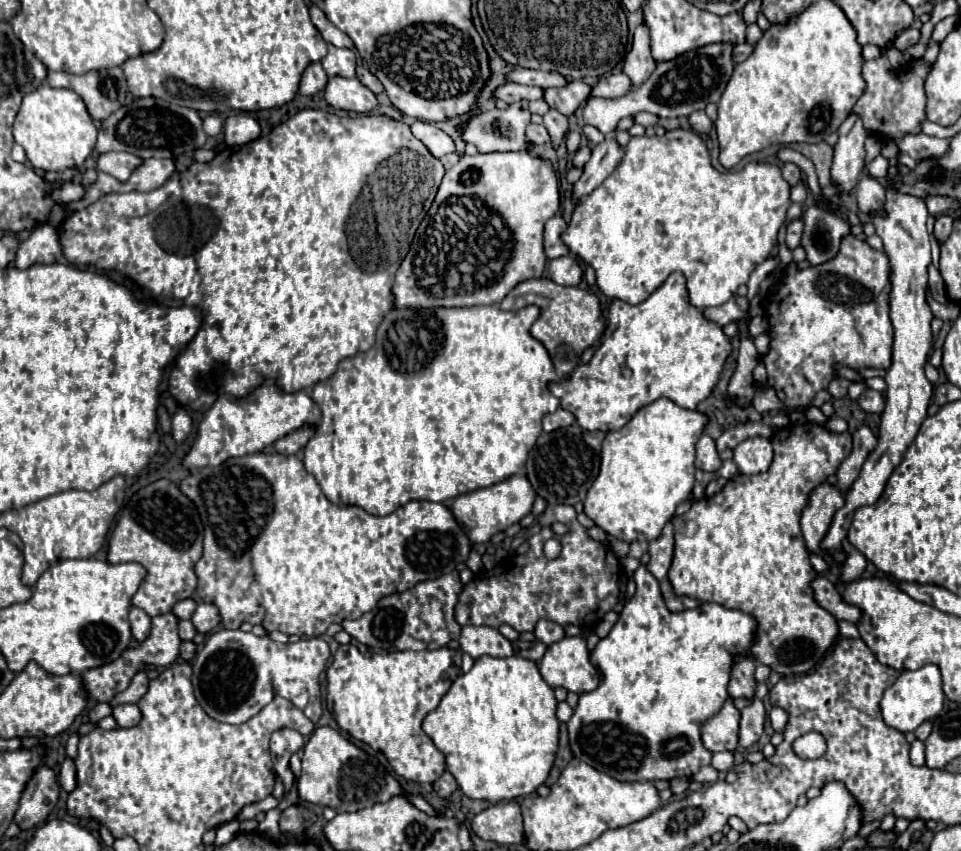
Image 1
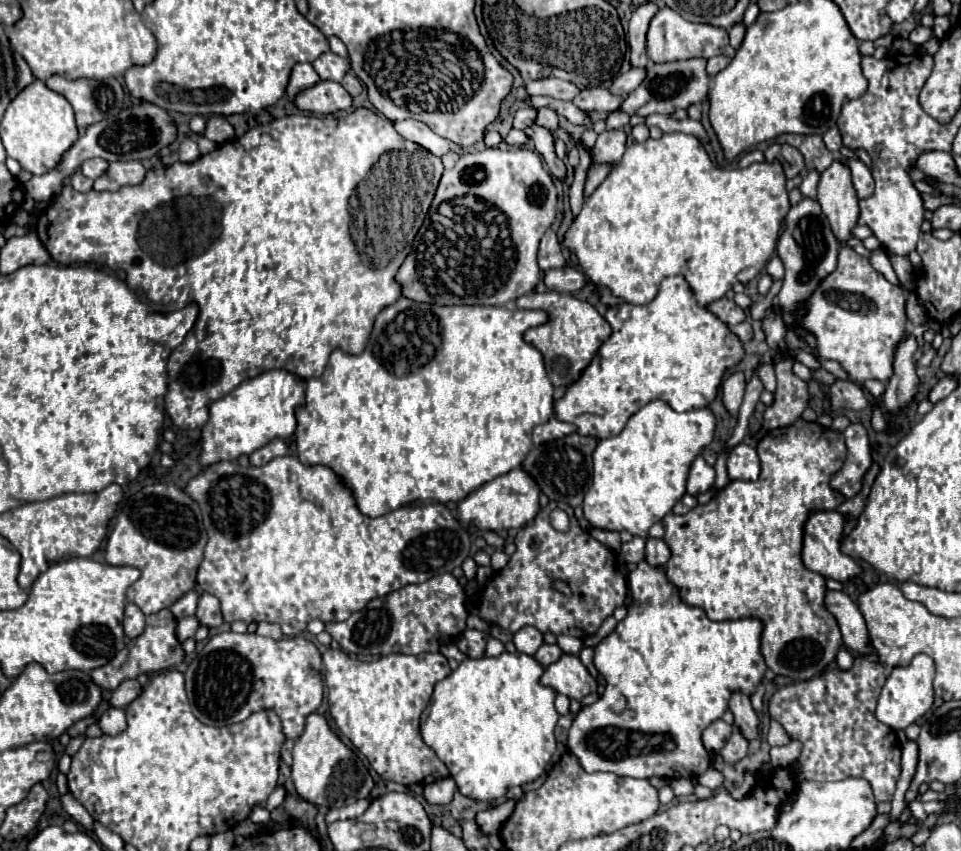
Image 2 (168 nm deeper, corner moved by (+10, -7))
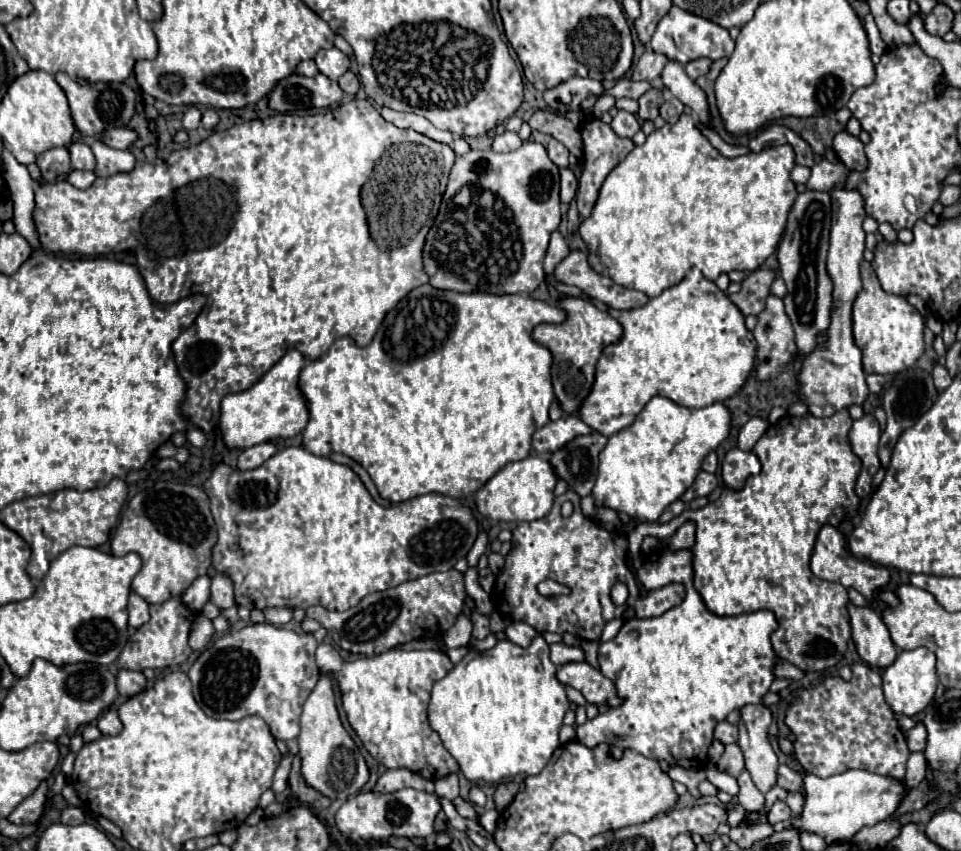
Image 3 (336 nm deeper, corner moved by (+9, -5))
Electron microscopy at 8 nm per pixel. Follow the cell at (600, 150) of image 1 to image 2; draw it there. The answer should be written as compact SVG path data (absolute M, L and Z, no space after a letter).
M622 129L618 131L604 131L598 135L598 141L592 149L592 163L596 165L610 165L614 167L626 149L626 133Z

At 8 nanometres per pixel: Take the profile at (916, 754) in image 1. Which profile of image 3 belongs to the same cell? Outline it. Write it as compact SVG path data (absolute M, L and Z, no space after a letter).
M917 721L915 727L909 729L905 735L907 735L909 751L923 751L923 749L925 749L925 743L927 743L927 731L925 731L923 721Z

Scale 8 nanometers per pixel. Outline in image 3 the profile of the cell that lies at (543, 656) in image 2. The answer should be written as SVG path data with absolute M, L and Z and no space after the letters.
M553 643L551 645L551 661L555 665L565 665L565 663L583 661L583 659L585 659L585 651L581 647L569 647L565 643Z

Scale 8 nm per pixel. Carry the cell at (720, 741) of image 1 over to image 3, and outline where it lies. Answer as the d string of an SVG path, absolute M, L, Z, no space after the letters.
M721 721L721 723L715 727L715 739L719 739L723 745L735 743L735 741L737 741L737 727L731 725L729 721Z

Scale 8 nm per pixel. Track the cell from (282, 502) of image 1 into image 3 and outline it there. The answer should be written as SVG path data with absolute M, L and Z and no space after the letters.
M287 447L251 471L237 471L221 463L207 479L205 491L211 499L211 513L219 531L219 541L213 547L213 567L233 579L237 605L249 609L253 609L255 589L257 609L307 609L321 605L331 611L347 611L367 593L385 591L409 579L453 569L469 553L479 533L477 519L461 499L429 493L385 507L371 497L349 465L317 457L303 447Z

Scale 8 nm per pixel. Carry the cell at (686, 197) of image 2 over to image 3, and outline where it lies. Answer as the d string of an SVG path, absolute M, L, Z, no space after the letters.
M681 115L677 123L665 123L661 129L655 129L647 141L639 147L635 147L611 173L609 177L605 179L603 187L601 187L601 193L599 193L599 199L597 199L597 205L591 213L589 219L585 219L579 227L579 233L583 237L583 241L587 243L589 247L589 263L591 267L597 271L597 273L603 273L607 277L611 277L615 283L627 287L627 289L637 289L637 291L643 291L647 297L657 297L661 295L665 289L673 287L678 284L685 274L693 267L697 265L703 275L711 281L715 281L719 277L719 273L729 273L733 269L741 269L741 271L755 271L759 269L759 265L777 249L779 241L781 241L781 235L785 231L785 225L787 225L787 215L797 199L797 189L795 189L795 183L789 179L791 177L791 169L795 167L795 155L793 155L793 149L789 145L777 145L777 147L767 147L767 149L761 149L759 153L747 153L747 155L741 155L741 157L723 157L711 143L709 139L701 133L701 129L697 127L697 121L693 115Z

